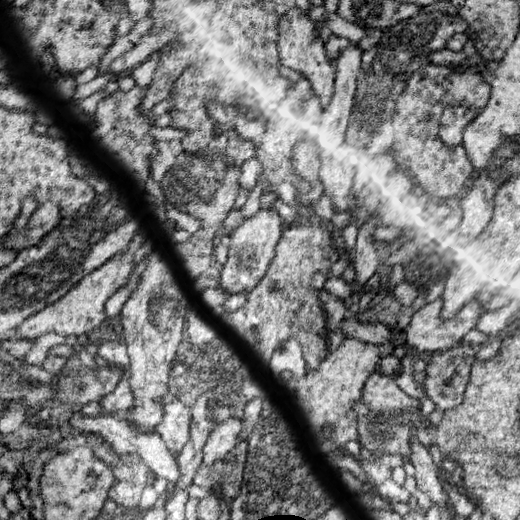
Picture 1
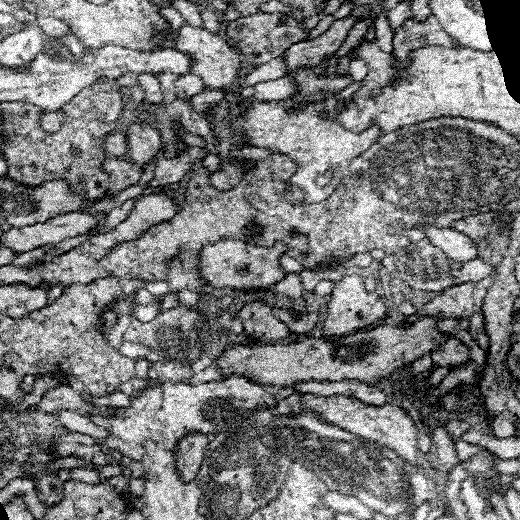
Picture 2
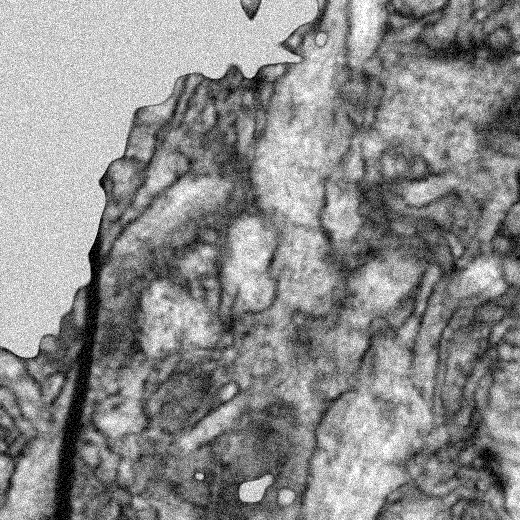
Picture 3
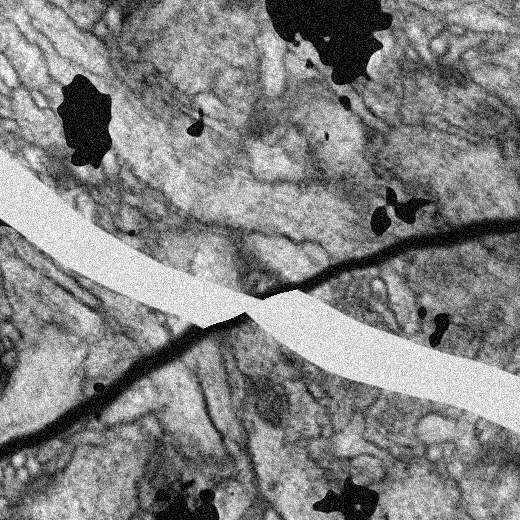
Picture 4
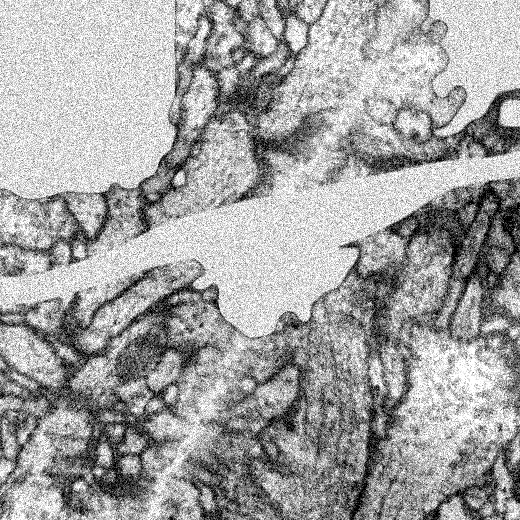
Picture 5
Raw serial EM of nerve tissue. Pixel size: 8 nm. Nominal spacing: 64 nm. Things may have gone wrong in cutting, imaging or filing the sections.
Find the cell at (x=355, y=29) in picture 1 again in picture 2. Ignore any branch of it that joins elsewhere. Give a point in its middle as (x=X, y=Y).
(x=4, y=255)

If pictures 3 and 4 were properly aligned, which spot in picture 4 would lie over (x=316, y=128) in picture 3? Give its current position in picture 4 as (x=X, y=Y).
(x=177, y=147)

